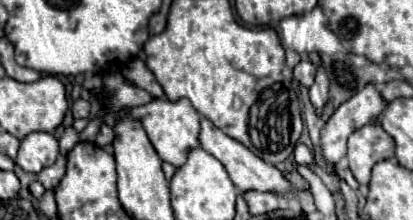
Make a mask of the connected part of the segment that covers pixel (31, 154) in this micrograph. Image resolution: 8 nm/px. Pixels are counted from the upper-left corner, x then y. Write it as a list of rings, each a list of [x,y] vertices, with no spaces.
[[[34,131],[20,143],[16,163],[28,173],[40,173],[44,167],[54,165],[58,157],[58,141],[52,133]]]

